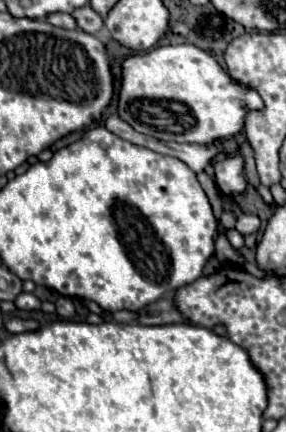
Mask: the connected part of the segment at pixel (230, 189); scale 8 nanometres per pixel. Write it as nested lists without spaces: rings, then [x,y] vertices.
[[[233,155],[215,165],[215,183],[223,195],[243,195],[249,181],[245,175],[245,159]]]

